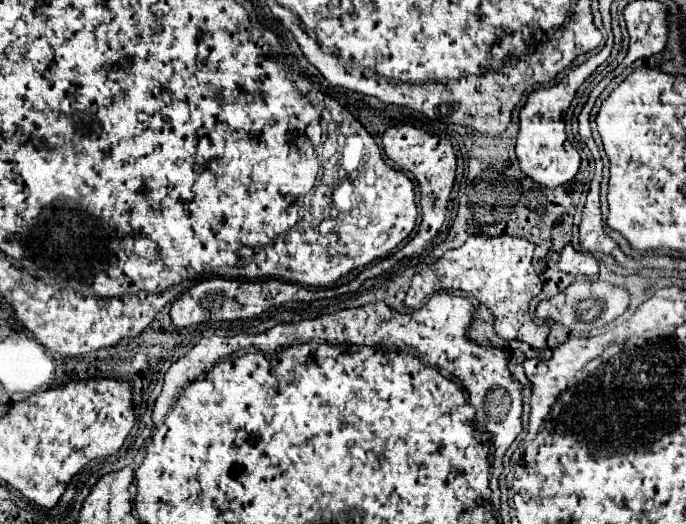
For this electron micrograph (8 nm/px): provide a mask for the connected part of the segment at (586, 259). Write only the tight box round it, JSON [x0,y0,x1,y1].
[557,244,599,278]

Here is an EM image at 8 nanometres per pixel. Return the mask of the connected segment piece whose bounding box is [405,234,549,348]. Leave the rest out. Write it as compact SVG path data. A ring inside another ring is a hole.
M475 234L465 240L457 250L447 250L435 264L413 276L411 288L405 298L405 306L419 304L427 296L439 290L463 290L485 304L495 320L495 332L503 340L521 340L535 348L547 348L549 326L535 324L529 316L529 302L543 290L531 260L535 244L515 236L485 236Z

